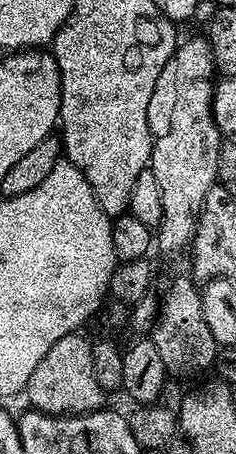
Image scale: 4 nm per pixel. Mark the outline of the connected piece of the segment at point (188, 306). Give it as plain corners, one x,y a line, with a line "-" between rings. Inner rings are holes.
191,277
176,278
164,294
164,302
159,303
150,337
154,348
162,355
162,364
173,379
187,380
203,370
213,369
218,358
218,347
210,327
206,325
206,316
202,312
201,291

